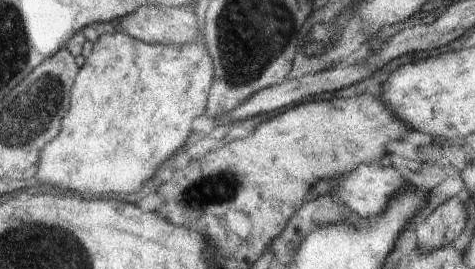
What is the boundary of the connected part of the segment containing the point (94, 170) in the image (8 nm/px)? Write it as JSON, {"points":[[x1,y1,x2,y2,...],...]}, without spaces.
{"points":[[201,31,196,33,196,37,196,41,186,45,161,45,134,42,124,32,100,35,94,41,92,53,79,68,60,133,40,153,38,182,78,193,88,191,94,195,102,195,106,191,116,195,134,195,143,189,146,179,152,179,158,167,186,143,190,133,184,131,191,131,192,121,205,114,208,91,214,83,212,59,202,41]]}

